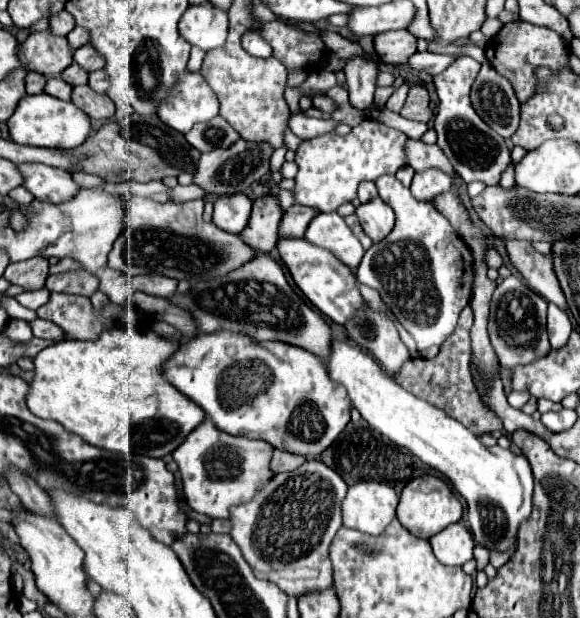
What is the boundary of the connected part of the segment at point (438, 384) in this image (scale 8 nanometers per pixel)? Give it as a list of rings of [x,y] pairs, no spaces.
[[[467,305],[467,309],[463,309],[463,313],[459,315],[459,323],[455,327],[455,333],[441,345],[437,357],[429,359],[429,361],[427,359],[405,361],[401,371],[395,375],[395,381],[399,381],[399,385],[403,389],[417,395],[419,399],[425,399],[431,405],[443,409],[449,417],[457,419],[461,425],[465,425],[475,435],[483,435],[483,433],[501,431],[503,425],[497,415],[493,415],[491,411],[487,411],[483,407],[479,393],[477,393],[477,387],[471,377],[471,369],[469,369],[469,357],[471,357],[469,331],[471,331],[471,325],[473,325],[473,309]]]

